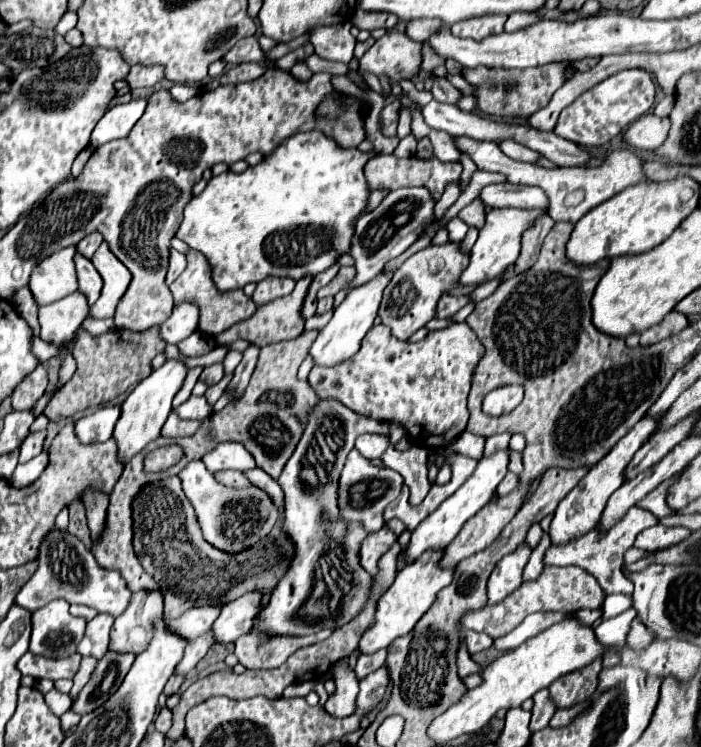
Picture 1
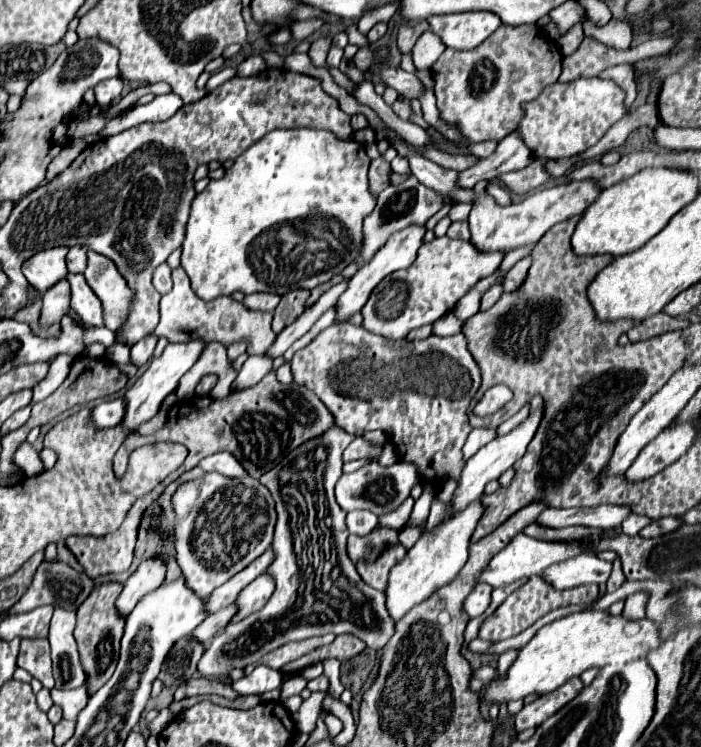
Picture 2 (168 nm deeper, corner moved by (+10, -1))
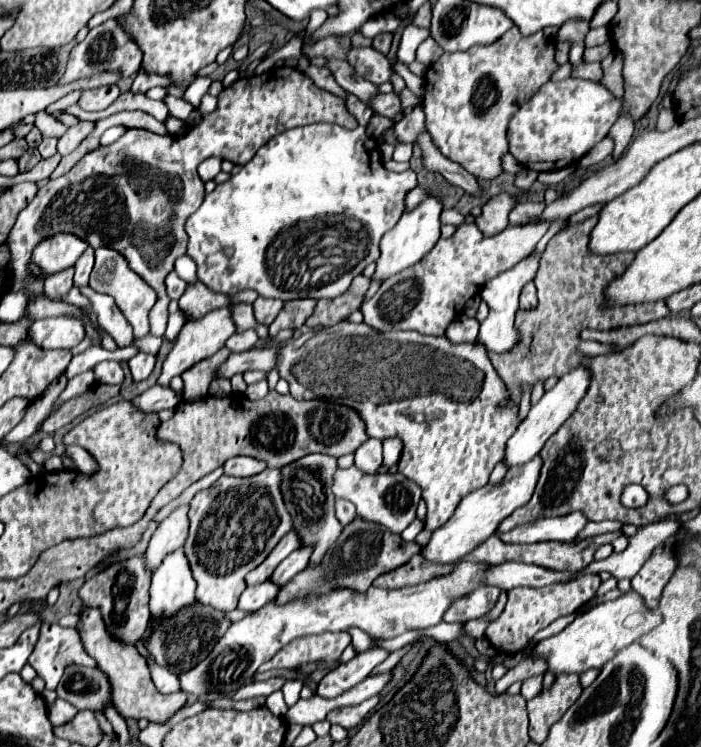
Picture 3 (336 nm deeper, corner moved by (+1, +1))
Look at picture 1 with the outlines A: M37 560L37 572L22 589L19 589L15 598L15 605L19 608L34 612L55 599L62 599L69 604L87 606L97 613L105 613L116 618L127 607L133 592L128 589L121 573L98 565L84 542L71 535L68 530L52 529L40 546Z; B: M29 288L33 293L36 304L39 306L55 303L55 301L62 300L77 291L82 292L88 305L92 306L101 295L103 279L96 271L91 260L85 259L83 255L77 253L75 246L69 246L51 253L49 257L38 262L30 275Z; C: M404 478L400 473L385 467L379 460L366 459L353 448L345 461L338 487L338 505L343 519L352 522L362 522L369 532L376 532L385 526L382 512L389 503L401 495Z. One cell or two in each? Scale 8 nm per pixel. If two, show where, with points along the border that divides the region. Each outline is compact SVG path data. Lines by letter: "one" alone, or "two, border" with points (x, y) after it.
A: one
B: two, border (76, 251), (73, 261), (78, 290)
C: one

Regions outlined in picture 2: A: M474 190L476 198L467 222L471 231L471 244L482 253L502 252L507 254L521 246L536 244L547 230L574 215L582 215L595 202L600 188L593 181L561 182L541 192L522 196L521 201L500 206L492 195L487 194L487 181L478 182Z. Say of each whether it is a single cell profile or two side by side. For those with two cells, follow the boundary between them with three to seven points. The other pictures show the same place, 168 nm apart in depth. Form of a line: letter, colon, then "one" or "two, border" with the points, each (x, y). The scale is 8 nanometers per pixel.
A: one

